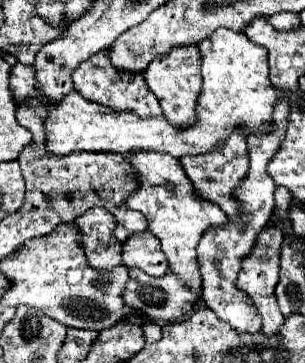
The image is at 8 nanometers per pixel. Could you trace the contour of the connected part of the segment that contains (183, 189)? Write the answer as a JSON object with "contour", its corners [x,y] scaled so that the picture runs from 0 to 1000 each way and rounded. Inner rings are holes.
{"contour":[[[492,419],[492,424],[413,424],[426,430],[439,463],[459,474],[459,518],[420,545],[413,567],[452,579],[485,606],[485,634],[525,661],[531,694],[551,711],[557,744],[597,766],[630,799],[656,799],[656,744],[649,744],[649,700],[643,678],[662,645],[689,623],[721,623],[748,601],[741,590],[682,551],[643,551],[636,518],[610,474],[597,468],[590,441],[557,424]]]}

